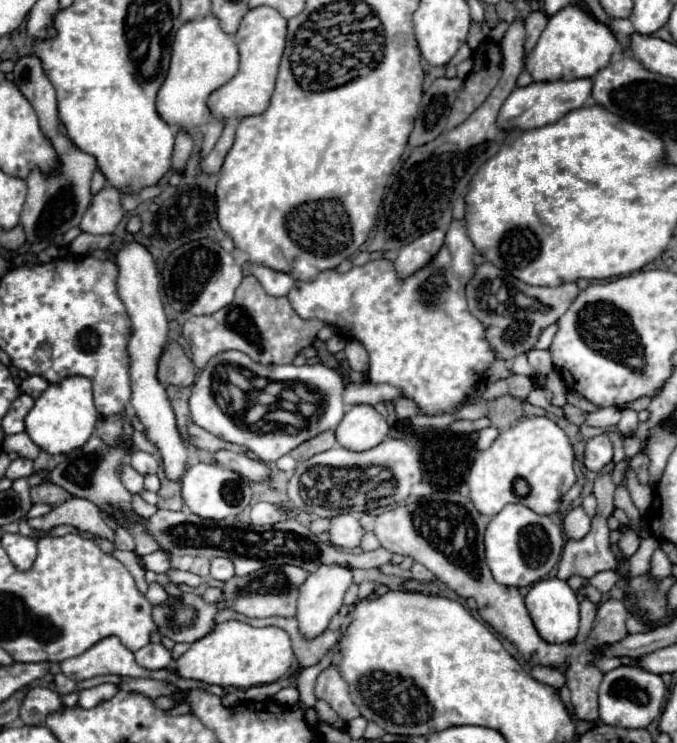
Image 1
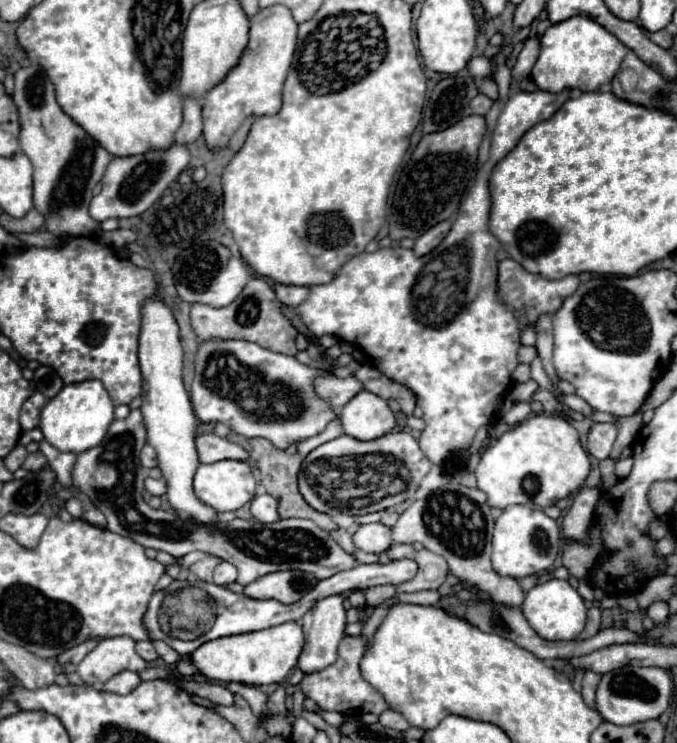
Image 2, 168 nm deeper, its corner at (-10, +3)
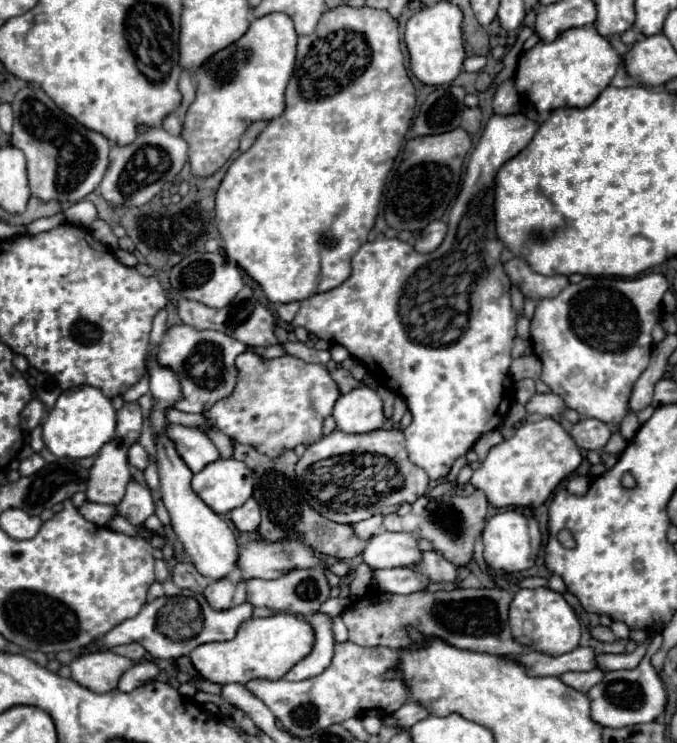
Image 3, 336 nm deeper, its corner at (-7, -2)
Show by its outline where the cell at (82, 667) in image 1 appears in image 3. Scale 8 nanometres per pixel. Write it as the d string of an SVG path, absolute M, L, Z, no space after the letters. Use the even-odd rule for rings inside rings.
M93 651L93 653L87 653L83 657L77 657L71 661L71 679L77 681L79 685L95 691L95 693L107 693L107 691L113 691L121 679L121 675L133 665L131 659L127 657L121 657L121 655L115 655L111 651Z

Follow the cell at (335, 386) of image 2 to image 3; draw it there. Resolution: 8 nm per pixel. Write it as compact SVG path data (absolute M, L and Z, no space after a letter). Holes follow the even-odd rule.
M245 351L235 359L237 385L225 399L203 411L205 423L241 445L251 445L267 457L279 457L297 445L311 445L323 437L323 419L339 397L339 389L325 365L305 363L297 357L283 355L263 359L257 353Z

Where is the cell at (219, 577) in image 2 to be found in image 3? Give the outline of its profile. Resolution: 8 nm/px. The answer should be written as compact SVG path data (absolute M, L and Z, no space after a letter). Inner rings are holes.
M219 579L215 583L211 583L205 589L205 599L207 603L217 609L217 611L225 611L231 607L231 599L233 599L233 591L235 591L235 583L229 579Z

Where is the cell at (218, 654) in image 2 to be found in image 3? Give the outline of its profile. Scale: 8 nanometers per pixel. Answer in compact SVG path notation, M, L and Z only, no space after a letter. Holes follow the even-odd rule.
M277 613L245 621L233 639L203 643L191 651L191 663L199 675L213 683L247 683L247 679L281 679L295 663L305 659L315 643L315 633L309 621L293 613Z

